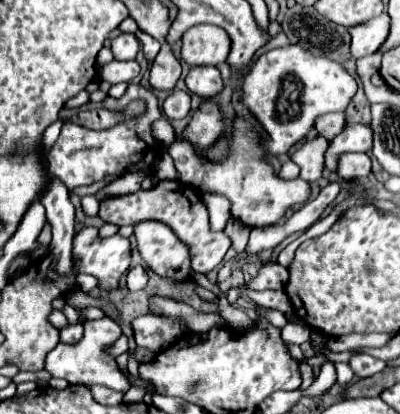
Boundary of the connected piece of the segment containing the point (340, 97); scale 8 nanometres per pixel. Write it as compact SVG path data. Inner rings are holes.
M290 44L282 48L274 48L258 58L258 62L248 72L244 86L242 86L242 102L246 108L256 116L262 128L268 132L266 152L268 154L286 154L290 146L302 142L314 132L314 122L318 116L328 112L344 112L358 90L356 80L346 72L346 68L330 58L314 56L312 52L304 50L302 46ZM292 76L296 82L302 84L300 94L300 112L292 118L282 118L278 112L278 96L282 88L282 80Z

